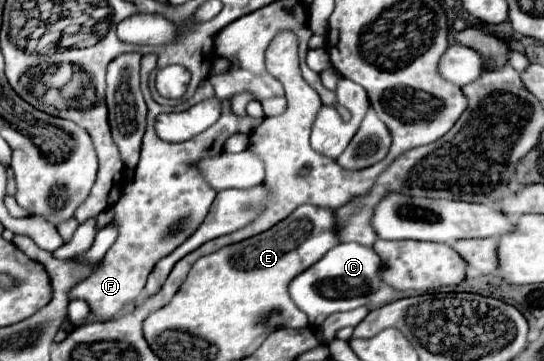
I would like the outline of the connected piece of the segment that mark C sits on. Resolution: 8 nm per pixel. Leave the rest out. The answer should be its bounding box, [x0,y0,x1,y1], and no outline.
[289,243,381,327]

